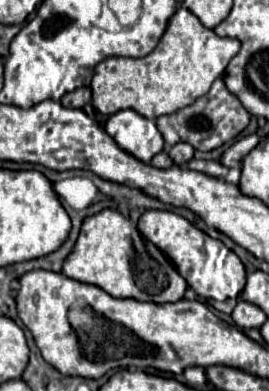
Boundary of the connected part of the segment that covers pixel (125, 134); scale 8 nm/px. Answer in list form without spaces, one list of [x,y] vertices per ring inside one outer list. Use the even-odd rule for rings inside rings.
[[[120,110],[106,122],[106,132],[114,142],[134,158],[150,162],[154,154],[164,150],[164,138],[156,128],[156,122],[136,114],[134,110]]]

